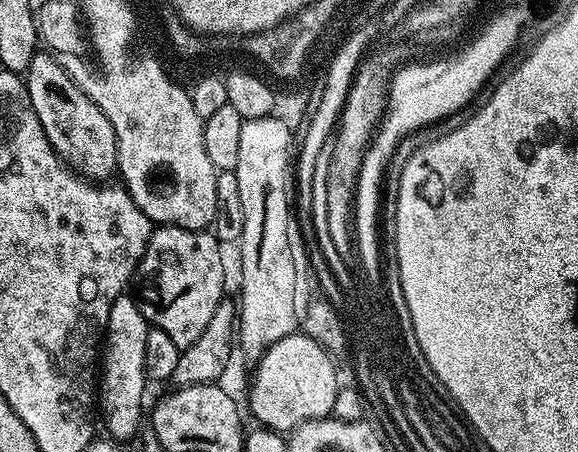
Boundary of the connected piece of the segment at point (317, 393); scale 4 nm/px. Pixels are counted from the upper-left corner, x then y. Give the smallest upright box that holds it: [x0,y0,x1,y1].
[247,334,341,434]

